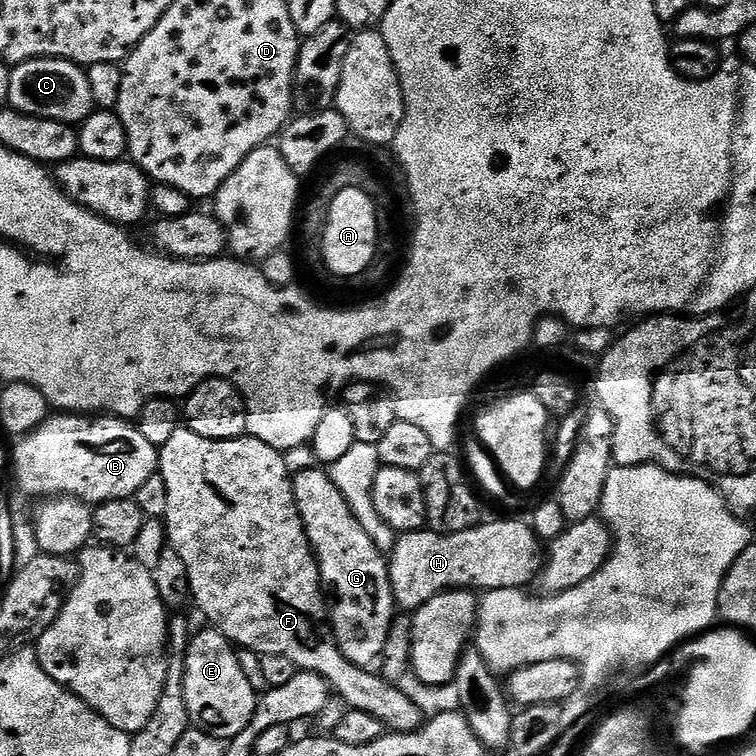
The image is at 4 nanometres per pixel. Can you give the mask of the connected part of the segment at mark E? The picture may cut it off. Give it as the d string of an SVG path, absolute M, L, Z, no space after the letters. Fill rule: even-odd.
M208 626L204 633L195 633L191 637L189 650L184 656L183 693L189 721L223 742L234 738L251 723L259 702L258 691L248 673L249 661L245 653L229 632Z

